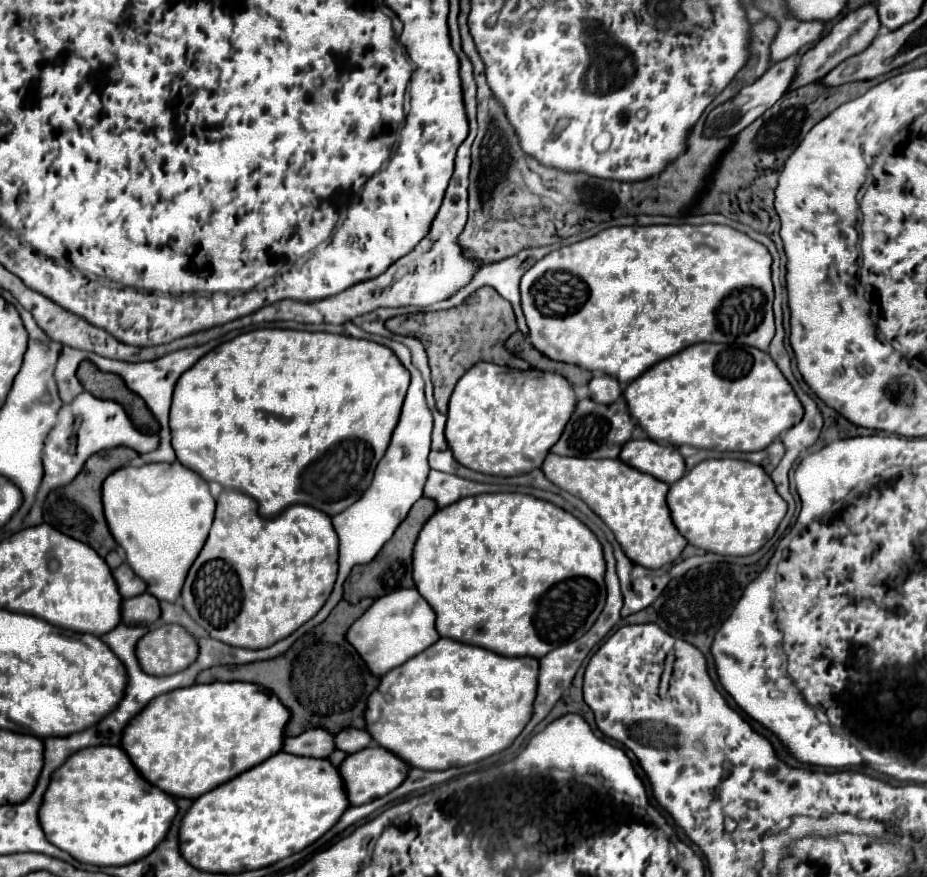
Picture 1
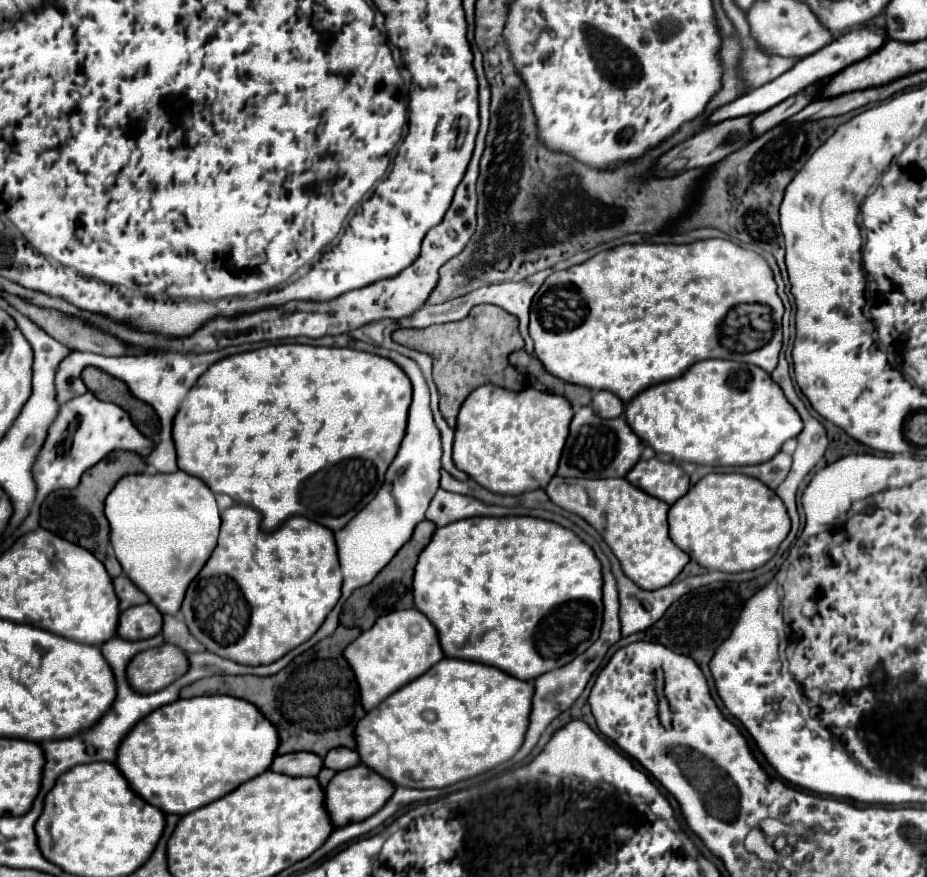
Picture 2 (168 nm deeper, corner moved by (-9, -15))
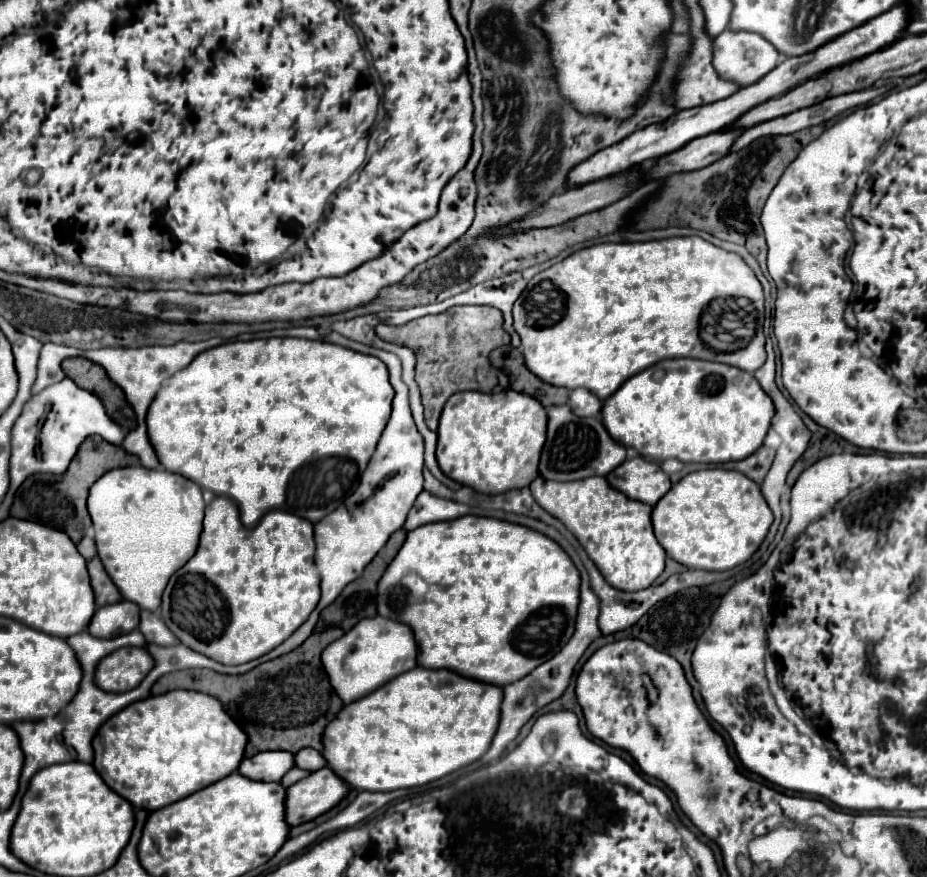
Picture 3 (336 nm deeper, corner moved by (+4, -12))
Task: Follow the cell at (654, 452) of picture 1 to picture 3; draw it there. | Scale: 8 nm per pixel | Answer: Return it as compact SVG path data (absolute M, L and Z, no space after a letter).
M640 456L622 462L606 476L606 480L612 488L624 492L624 496L650 506L654 506L672 488L668 474L664 474L656 462L648 462Z

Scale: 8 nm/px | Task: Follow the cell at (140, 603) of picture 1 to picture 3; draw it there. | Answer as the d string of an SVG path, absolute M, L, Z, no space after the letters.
M118 602L106 608L98 608L92 616L92 624L86 628L92 636L98 638L112 638L138 628L140 622L140 608L132 602Z

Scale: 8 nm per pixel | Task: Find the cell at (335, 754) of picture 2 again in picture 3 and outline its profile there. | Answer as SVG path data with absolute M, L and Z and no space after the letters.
M302 748L302 752L294 754L294 766L302 768L302 770L308 770L308 772L314 772L314 770L324 768L326 766L326 760L314 748Z

